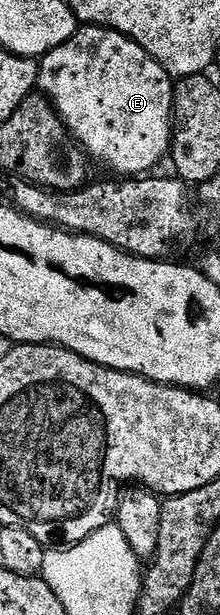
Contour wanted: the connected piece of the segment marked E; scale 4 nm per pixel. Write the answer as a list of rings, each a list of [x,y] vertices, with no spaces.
[[[82,25],[81,38],[75,38],[70,33],[65,41],[59,46],[54,46],[52,50],[46,50],[40,55],[39,63],[41,69],[35,74],[36,79],[44,79],[45,86],[49,86],[49,91],[44,95],[48,98],[53,109],[57,111],[61,121],[64,122],[70,135],[75,139],[76,145],[80,147],[86,155],[89,154],[93,158],[98,158],[101,162],[106,162],[113,170],[137,170],[133,172],[149,172],[153,165],[160,160],[161,157],[168,155],[171,150],[171,86],[165,83],[167,79],[166,70],[157,63],[148,52],[139,44],[135,44],[127,36],[123,36],[114,30],[107,30],[104,26]]]

